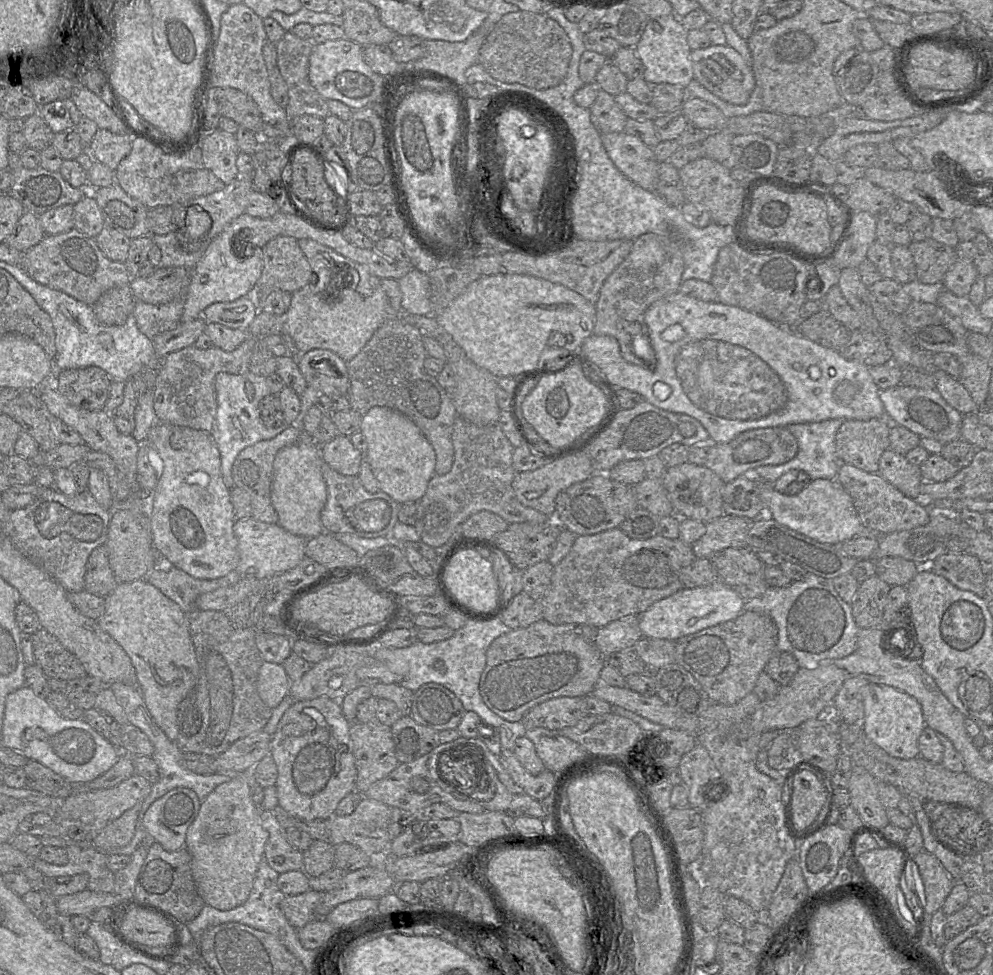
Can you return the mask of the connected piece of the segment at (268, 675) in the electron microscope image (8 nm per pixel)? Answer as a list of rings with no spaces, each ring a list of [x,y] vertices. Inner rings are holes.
[[[264,661],[257,680],[257,691],[266,706],[277,707],[289,694],[291,681],[281,664]]]

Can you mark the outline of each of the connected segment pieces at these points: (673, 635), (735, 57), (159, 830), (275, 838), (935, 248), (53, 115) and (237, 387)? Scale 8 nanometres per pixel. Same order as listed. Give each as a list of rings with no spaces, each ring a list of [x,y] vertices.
[[[723,583],[682,588],[639,614],[639,628],[643,637],[676,641],[681,637],[736,619],[744,611],[744,604],[745,600]]]
[[[711,45],[705,49],[692,50],[690,60],[694,79],[711,93],[734,105],[744,105],[748,102],[756,85],[755,76],[752,67],[735,49],[728,45]]]
[[[176,787],[155,800],[142,818],[142,826],[154,842],[159,843],[164,850],[173,852],[184,847],[186,832],[199,812],[201,801],[196,793],[184,787]]]
[[[260,811],[259,818],[268,832],[264,857],[269,866],[279,874],[303,870],[303,853],[289,843],[286,829],[280,824],[274,811]]]
[[[933,238],[912,241],[908,246],[916,268],[916,279],[924,284],[942,282],[945,274],[959,259],[955,248]]]
[[[70,98],[38,106],[37,113],[48,124],[54,134],[63,131],[75,131],[82,118],[81,113]]]
[[[247,372],[243,375],[219,373],[215,378],[217,412],[211,436],[219,450],[221,472],[224,484],[228,489],[235,487],[232,468],[238,454],[245,448],[263,440],[271,440],[288,428],[284,423],[278,428],[267,428],[260,417],[259,402],[272,395],[264,376]]]

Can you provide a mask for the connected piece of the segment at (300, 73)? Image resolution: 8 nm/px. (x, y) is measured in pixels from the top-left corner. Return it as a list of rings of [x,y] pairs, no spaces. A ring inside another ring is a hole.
[[[286,31],[276,44],[277,66],[288,88],[289,102],[285,110],[289,120],[304,114],[325,119],[330,114],[327,100],[311,85],[309,80],[309,57],[316,44],[313,37],[301,39],[290,31]]]

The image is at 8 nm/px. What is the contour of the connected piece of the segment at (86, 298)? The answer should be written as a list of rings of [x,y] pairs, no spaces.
[[[73,228],[57,235],[46,235],[37,245],[22,254],[20,266],[36,282],[66,293],[89,306],[109,289],[130,285],[131,275],[122,262],[108,259],[95,238]]]

